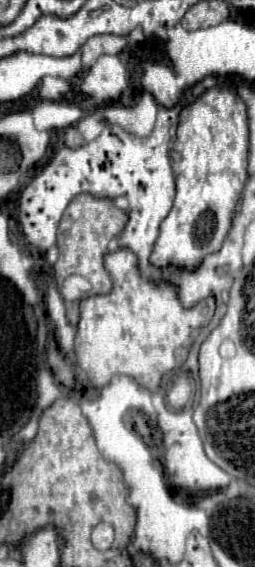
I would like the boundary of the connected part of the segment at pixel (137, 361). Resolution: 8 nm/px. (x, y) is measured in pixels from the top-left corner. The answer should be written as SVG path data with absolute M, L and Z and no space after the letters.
M129 248L105 254L105 268L111 274L113 290L103 296L81 300L81 318L75 340L77 364L87 372L95 386L109 384L115 374L127 374L141 386L157 390L161 376L185 362L199 330L213 318L215 298L209 296L199 304L185 308L173 282L145 280L141 276L137 254Z

